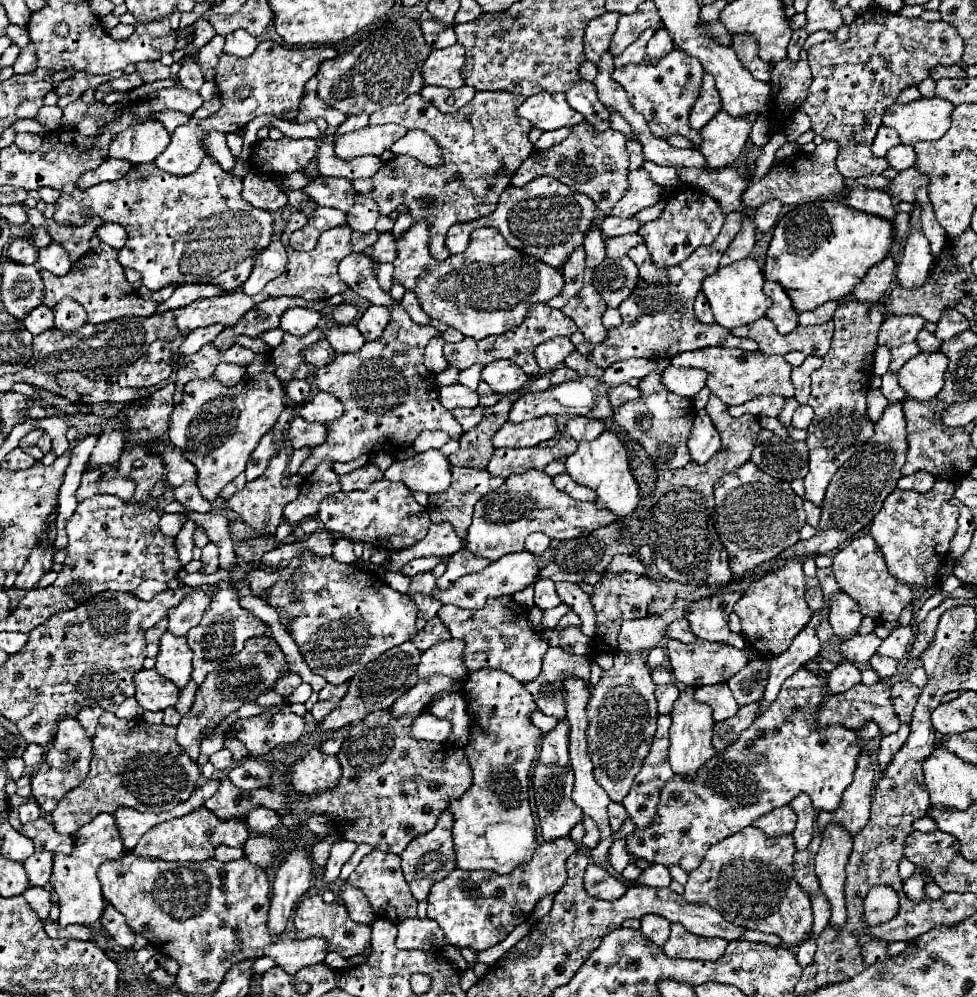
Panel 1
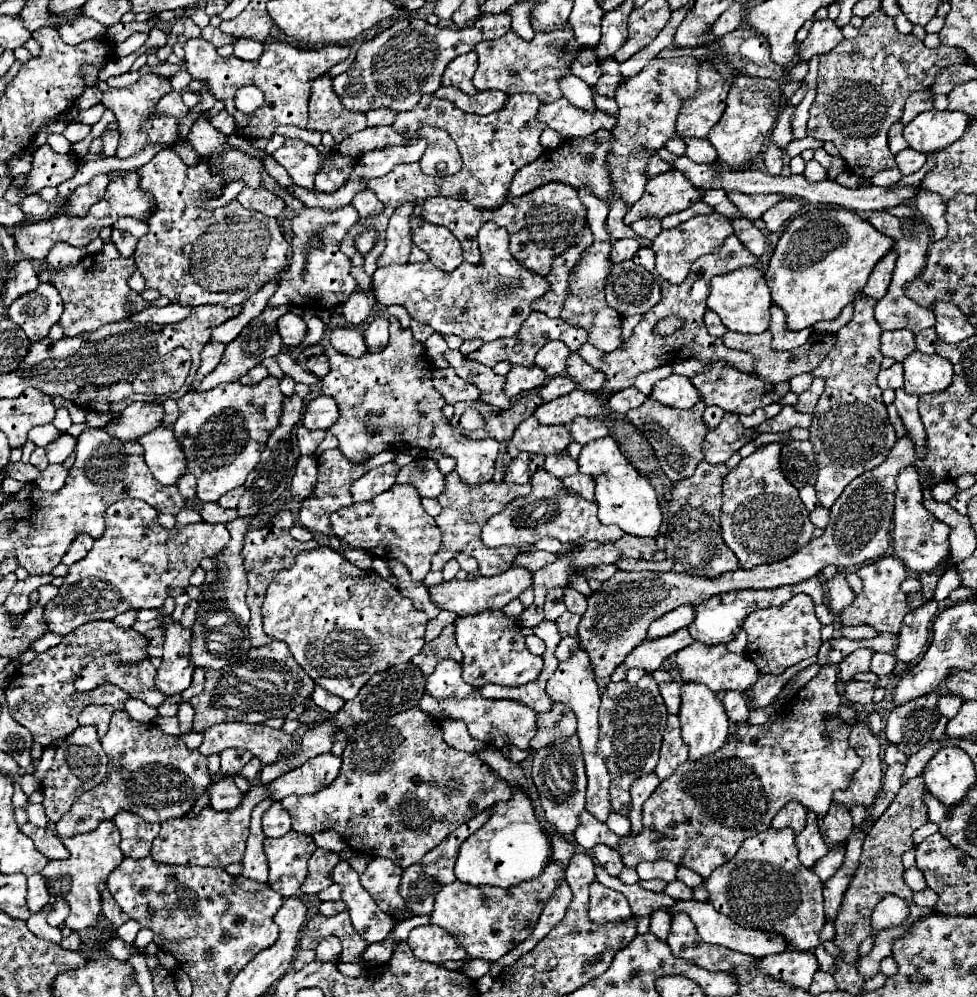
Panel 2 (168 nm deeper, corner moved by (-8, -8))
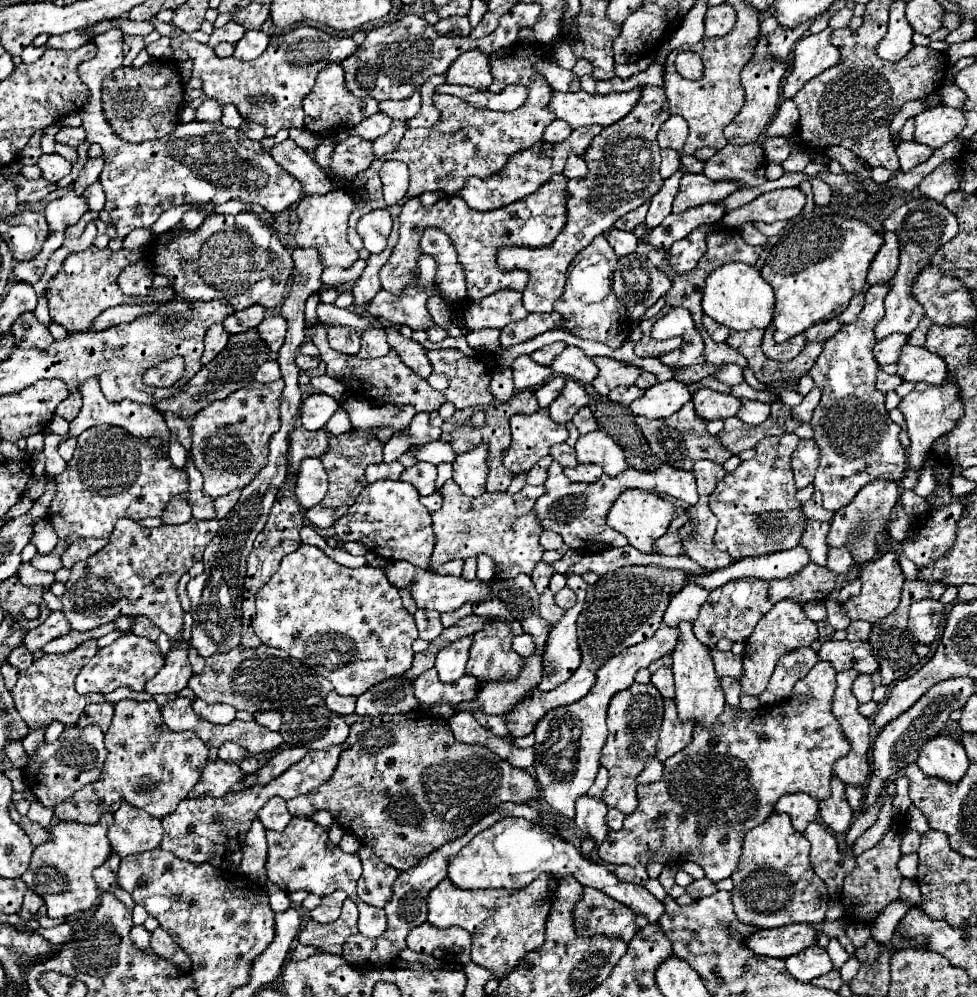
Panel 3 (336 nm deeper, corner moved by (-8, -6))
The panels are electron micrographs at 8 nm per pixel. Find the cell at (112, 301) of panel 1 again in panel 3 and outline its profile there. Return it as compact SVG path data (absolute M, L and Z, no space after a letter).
M90 246L84 252L70 254L62 268L56 272L56 276L48 282L48 310L52 322L64 326L68 332L84 332L88 330L88 324L104 312L106 308L118 306L118 304L144 304L144 302L166 302L174 299L175 292L170 287L153 288L148 296L128 296L118 288L116 278L124 270L124 266L134 264L142 260L142 250L118 250L112 252L110 248L96 248Z

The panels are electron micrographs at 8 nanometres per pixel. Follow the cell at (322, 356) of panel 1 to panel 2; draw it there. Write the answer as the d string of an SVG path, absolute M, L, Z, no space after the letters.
M326 354L310 356L310 358L304 362L304 368L306 368L308 372L312 372L314 376L324 378L324 376L330 372L330 362L328 362L328 356L326 356Z

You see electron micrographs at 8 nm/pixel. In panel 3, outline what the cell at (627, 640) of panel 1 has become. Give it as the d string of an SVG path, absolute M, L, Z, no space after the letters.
M688 584L684 586L678 596L674 596L666 608L666 614L664 614L664 624L668 626L676 626L680 624L682 620L696 620L698 616L698 610L700 606L706 602L708 598L708 590L698 586L698 584Z

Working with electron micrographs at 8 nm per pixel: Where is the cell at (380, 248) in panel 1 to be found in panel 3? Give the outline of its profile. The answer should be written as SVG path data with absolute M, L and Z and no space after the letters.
M562 174L552 176L542 188L538 188L532 196L508 204L504 208L492 212L472 212L460 196L442 196L432 206L422 206L420 198L410 198L402 206L400 214L400 240L384 268L380 270L382 288L392 292L394 296L402 294L402 290L412 284L418 270L418 260L422 254L420 236L426 228L442 230L454 244L458 254L458 264L466 276L466 290L470 300L480 300L484 296L494 294L496 290L510 288L522 292L528 284L528 272L500 272L496 264L492 264L492 256L496 256L496 248L500 244L524 244L530 248L548 246L564 228L566 220L566 182L568 178Z

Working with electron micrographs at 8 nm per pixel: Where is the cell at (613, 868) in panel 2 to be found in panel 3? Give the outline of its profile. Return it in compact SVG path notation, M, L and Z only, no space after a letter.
M620 866L620 868L612 868L612 872L624 882L632 882L632 884L640 884L640 886L644 886L648 882L648 874L646 874L644 866Z

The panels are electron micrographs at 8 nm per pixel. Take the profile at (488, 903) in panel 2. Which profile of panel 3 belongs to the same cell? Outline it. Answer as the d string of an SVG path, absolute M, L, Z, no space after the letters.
M538 876L532 884L520 890L458 890L446 878L428 896L428 922L432 926L460 926L468 930L472 934L472 962L492 970L496 980L502 980L524 960L528 952L534 952L544 944L544 928L550 910L548 878L550 876Z

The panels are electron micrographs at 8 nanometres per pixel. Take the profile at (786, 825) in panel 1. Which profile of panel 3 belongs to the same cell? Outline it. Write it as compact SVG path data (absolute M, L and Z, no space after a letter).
M794 792L786 794L778 800L776 812L786 812L792 818L792 826L798 832L804 832L806 826L816 820L818 814L818 798L808 796L804 792Z

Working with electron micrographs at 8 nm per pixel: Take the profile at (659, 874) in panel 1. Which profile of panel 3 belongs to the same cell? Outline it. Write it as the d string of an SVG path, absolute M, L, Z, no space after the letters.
M708 878L696 880L696 882L692 882L692 884L686 888L686 894L688 894L690 898L694 898L694 900L700 900L700 898L712 896L712 894L716 894L716 892L718 892L716 886L714 886Z

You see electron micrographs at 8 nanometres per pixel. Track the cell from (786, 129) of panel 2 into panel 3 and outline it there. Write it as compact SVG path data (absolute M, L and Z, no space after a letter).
M782 136L766 138L762 148L764 148L766 162L774 162L774 164L782 164L782 162L788 158L788 154L790 154L788 140L786 140L786 138L782 138Z

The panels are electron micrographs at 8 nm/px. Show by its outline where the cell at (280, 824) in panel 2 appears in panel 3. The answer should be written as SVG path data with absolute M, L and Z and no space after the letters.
M274 796L262 806L262 810L258 812L258 818L266 826L266 830L282 832L292 816L290 816L290 812L286 808L286 800L280 798L280 796Z

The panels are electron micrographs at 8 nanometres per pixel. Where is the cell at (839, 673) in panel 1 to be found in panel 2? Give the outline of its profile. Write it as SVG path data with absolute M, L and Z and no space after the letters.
M848 682L844 688L844 696L848 702L854 704L870 704L872 702L872 694L874 694L874 684L870 682Z

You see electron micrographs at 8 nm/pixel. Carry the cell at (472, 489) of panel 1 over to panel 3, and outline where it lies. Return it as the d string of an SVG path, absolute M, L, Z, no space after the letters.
M448 480L440 494L444 496L444 504L440 510L432 512L432 528L436 534L436 544L430 558L432 568L454 558L488 554L496 562L496 578L500 580L508 580L520 572L532 574L532 568L544 554L544 548L540 548L538 542L542 526L534 512L536 500L546 494L544 486L526 486L516 494L484 492L480 498L470 498L462 494L454 480Z

